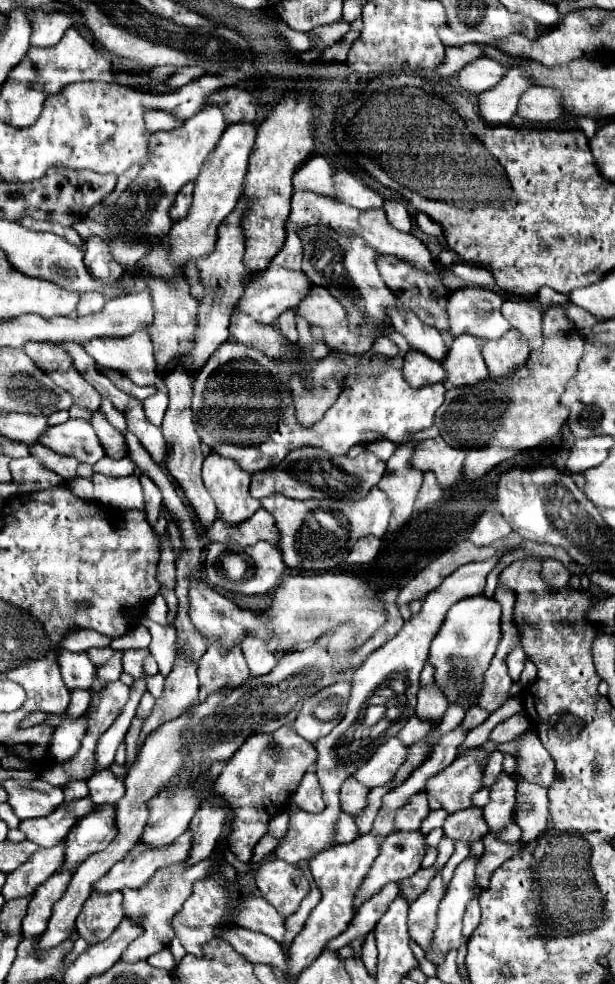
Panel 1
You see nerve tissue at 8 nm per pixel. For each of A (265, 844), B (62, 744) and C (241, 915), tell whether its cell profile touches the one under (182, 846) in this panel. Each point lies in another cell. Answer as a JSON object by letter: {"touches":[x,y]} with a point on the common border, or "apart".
{"A":"apart","B":"apart","C":"apart"}

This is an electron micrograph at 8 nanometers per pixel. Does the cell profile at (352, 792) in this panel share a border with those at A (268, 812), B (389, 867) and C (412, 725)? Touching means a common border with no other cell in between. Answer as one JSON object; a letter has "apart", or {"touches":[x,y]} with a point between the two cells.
{"A":"apart","B":"apart","C":"apart"}

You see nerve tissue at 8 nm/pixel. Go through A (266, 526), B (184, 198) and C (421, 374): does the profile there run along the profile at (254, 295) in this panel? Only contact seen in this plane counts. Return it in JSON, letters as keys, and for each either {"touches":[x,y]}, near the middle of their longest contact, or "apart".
{"A":"apart","B":"apart","C":"apart"}

